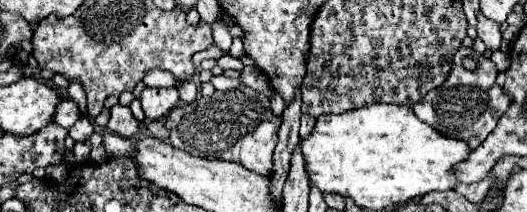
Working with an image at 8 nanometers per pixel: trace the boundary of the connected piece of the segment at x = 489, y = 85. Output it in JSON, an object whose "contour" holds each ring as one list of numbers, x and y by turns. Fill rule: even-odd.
{"contour":[[461,46,457,50,457,54,453,56,453,66,449,72,449,78,437,88,431,90,429,94,425,94,425,98,421,98,421,102,417,102,413,106,413,112,419,120,423,120,425,124,433,126,437,132,449,136,449,138,457,138,467,142,467,146,473,150,477,148,497,126,499,118,505,114,507,106,509,106,509,96,503,94,503,90,495,84,495,76,497,76,497,68,495,64,477,54,473,48,465,48],[469,56,475,58,479,62,479,68,475,72,467,72,461,66,461,60]]}

